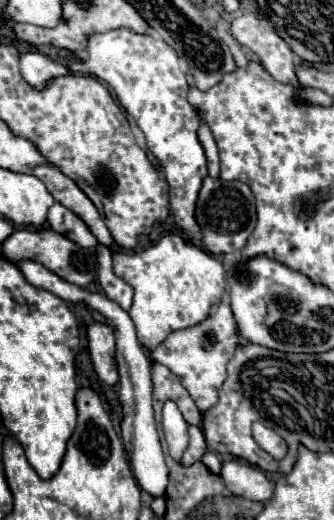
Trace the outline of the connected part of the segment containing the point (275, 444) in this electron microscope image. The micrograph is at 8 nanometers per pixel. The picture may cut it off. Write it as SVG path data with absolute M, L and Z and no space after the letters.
M254 422L254 424L252 424L252 438L254 438L256 444L258 444L264 452L268 452L272 458L280 460L280 458L286 456L286 442L284 442L274 430L266 428L264 424L260 424L260 422Z

